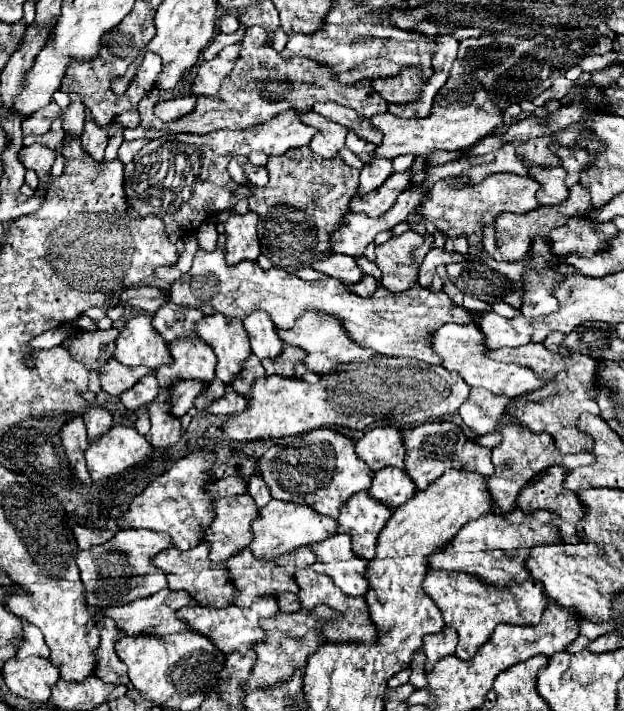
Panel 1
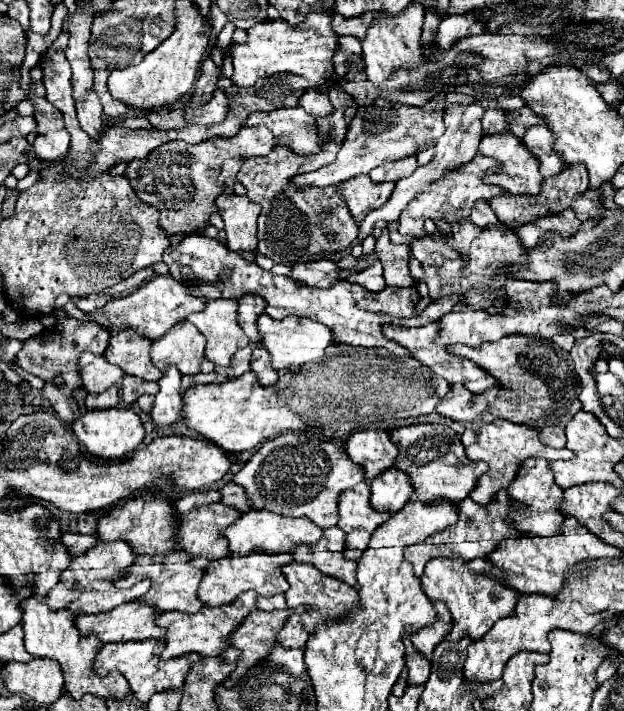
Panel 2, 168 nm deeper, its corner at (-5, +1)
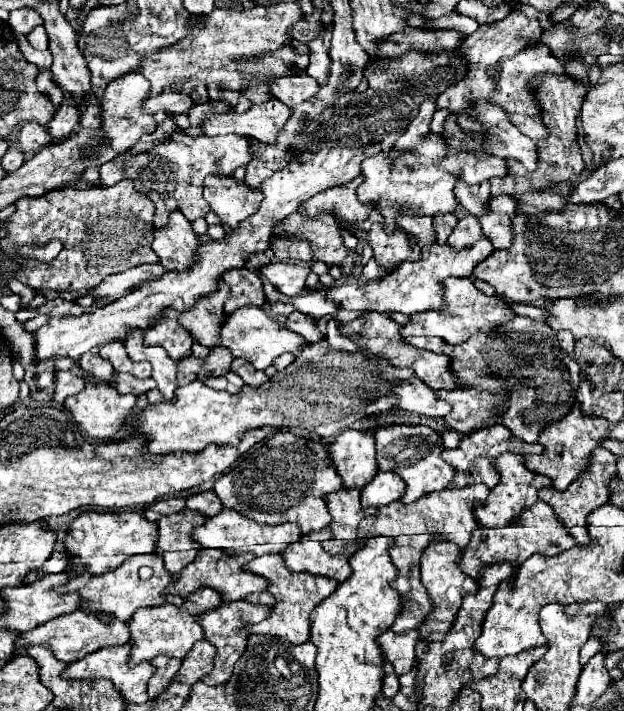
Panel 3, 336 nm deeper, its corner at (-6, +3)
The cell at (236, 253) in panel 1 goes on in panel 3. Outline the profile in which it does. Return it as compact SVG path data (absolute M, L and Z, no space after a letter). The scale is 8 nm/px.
M209 174L205 178L205 200L211 210L221 218L221 222L237 228L241 220L251 216L261 204L263 192L259 188L251 188L245 182L235 180L233 176Z

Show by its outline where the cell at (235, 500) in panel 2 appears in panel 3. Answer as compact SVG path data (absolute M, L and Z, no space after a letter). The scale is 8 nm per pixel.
M211 490L195 494L195 496L189 496L185 500L185 508L193 510L193 512L199 512L203 516L213 516L213 514L219 514L223 510L221 502L217 502L217 496Z

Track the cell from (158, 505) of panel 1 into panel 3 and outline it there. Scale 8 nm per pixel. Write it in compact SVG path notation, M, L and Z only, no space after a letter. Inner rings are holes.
M84 512L75 518L67 530L67 536L63 540L66 551L71 558L81 556L113 556L113 554L149 554L155 552L155 540L157 540L157 526L155 522L147 522L141 512ZM103 518L103 522L101 522Z

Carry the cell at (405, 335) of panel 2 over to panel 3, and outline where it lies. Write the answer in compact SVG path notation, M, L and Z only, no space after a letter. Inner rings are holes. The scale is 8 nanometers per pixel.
M367 312L367 314L363 314L357 320L347 322L347 324L337 322L337 330L343 336L351 338L357 346L365 348L369 354L387 360L395 368L413 368L415 376L421 382L425 382L429 388L433 388L433 390L457 388L457 382L455 382L453 372L451 372L451 360L447 356L441 356L441 354L435 354L435 352L429 352L429 350L419 350L415 346L403 344L401 336L399 336L399 328L401 326L397 322L393 322L387 314L379 314L379 312ZM353 334L357 334L357 336L353 338Z

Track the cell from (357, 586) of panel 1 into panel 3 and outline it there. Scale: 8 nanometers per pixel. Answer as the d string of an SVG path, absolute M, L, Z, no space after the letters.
M313 540L293 542L281 556L291 572L309 572L315 576L333 578L337 582L343 582L351 576L347 556L329 556L321 544Z

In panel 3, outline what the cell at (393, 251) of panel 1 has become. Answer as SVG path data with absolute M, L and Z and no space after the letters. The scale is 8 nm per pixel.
M375 224L367 232L367 242L373 248L373 258L377 260L377 264L385 268L395 268L403 260L413 260L421 256L421 248L417 246L417 242L413 242L411 236L407 236L407 232L401 228L389 236L385 234L381 224Z

